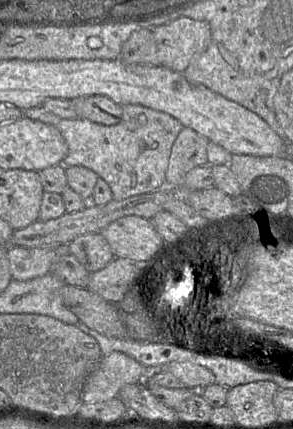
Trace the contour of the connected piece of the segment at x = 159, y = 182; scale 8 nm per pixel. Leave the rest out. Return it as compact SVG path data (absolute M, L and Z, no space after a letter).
M140 105L122 106L123 115L116 125L105 126L86 119L64 119L43 107L23 110L24 117L55 127L67 143L68 153L62 164L65 167L83 166L93 170L106 181L113 193L113 200L150 193L166 186L166 171L172 146L183 129L183 125L171 115Z

